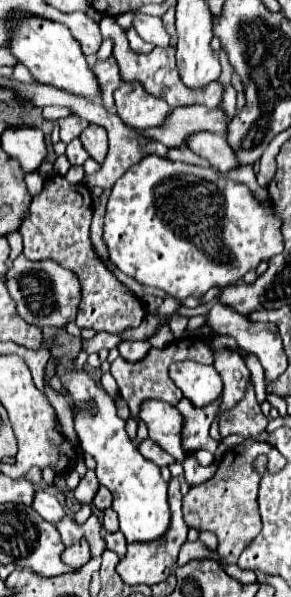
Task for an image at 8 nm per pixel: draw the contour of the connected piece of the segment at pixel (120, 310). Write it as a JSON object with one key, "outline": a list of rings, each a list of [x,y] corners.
{"outline":[[[61,175],[47,179],[43,191],[33,197],[29,213],[31,215],[23,221],[19,229],[25,245],[23,255],[31,261],[57,261],[79,277],[83,287],[83,301],[79,305],[75,323],[81,329],[123,333],[129,327],[137,327],[145,319],[145,305],[101,263],[101,259],[91,247],[89,225],[93,213],[93,199],[91,191],[83,183],[71,185]]]}

